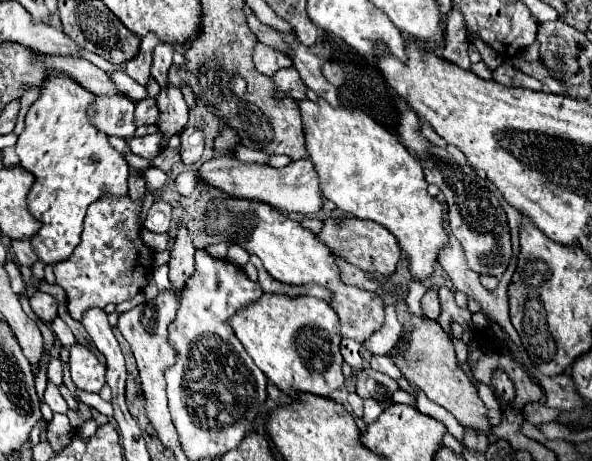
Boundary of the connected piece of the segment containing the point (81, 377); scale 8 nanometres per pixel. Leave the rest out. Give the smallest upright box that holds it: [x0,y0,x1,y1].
[70,343,106,393]

